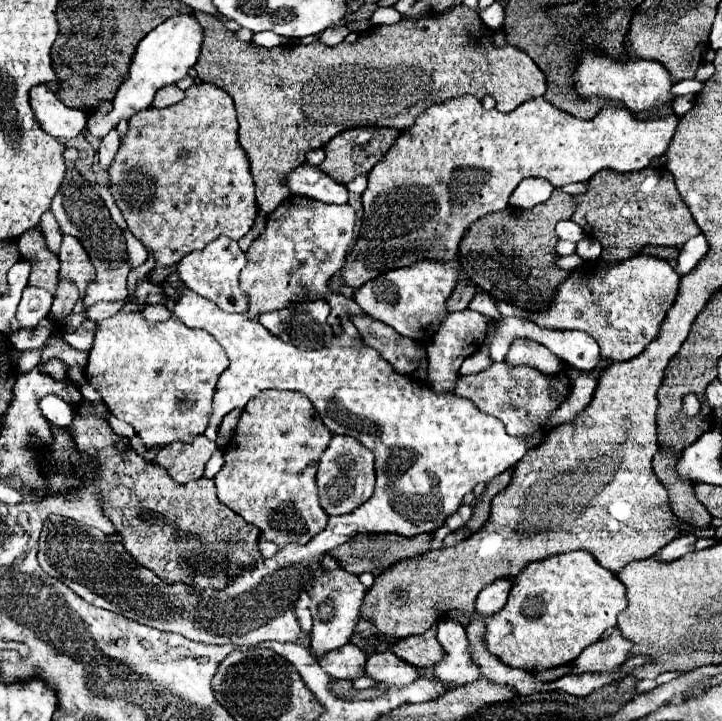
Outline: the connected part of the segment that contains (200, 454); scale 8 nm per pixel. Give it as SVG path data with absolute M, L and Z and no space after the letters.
M198 436L192 442L174 442L170 446L164 446L154 462L164 466L174 482L186 484L204 476L206 462L214 450L216 442L208 440L206 436Z

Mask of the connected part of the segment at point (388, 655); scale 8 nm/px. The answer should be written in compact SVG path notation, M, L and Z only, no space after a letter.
M390 650L374 652L366 662L366 672L384 684L408 684L418 678L418 670L410 668L406 660L398 660Z

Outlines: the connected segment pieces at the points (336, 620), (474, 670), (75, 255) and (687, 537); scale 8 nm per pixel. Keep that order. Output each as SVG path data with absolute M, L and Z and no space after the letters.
M342 568L336 570L326 570L320 576L314 578L312 586L308 588L308 596L310 596L310 612L312 612L312 646L314 646L314 656L322 658L326 652L344 646L356 624L362 620L360 618L360 608L362 608L362 600L366 596L368 588L365 587L358 579L358 576L348 574Z
M440 620L436 640L442 648L442 658L432 666L432 672L446 688L466 686L480 678L482 670L476 660L472 660L470 640L460 624Z
M72 236L62 238L60 276L74 280L82 294L86 292L86 286L94 276L94 268L92 268L92 262L88 258L88 252L82 248L78 238L72 238Z
M680 534L678 538L674 538L670 544L666 544L660 552L658 552L658 560L662 562L670 562L676 560L684 554L688 554L692 550L692 544L696 542L694 534Z

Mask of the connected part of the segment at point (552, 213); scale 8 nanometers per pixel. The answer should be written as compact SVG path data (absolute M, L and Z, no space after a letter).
M556 188L550 200L530 210L508 206L502 212L486 214L484 218L476 220L462 238L460 260L482 292L530 312L544 310L552 302L558 284L568 278L568 272L558 270L554 264L558 258L554 250L558 240L554 224L560 220L570 220L574 210L574 196Z

